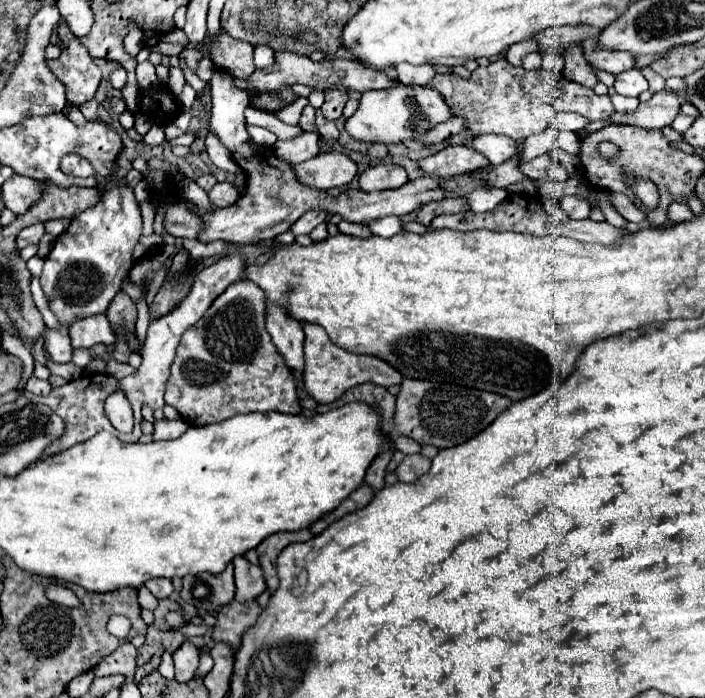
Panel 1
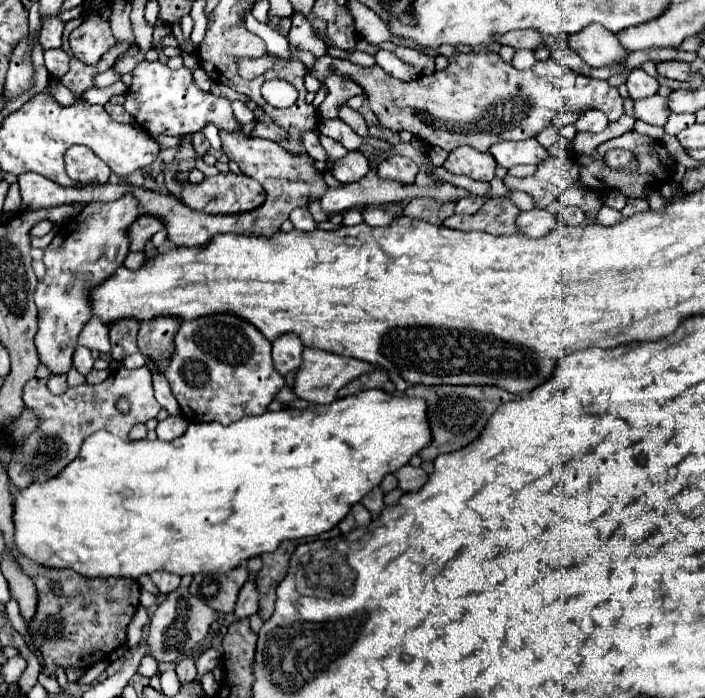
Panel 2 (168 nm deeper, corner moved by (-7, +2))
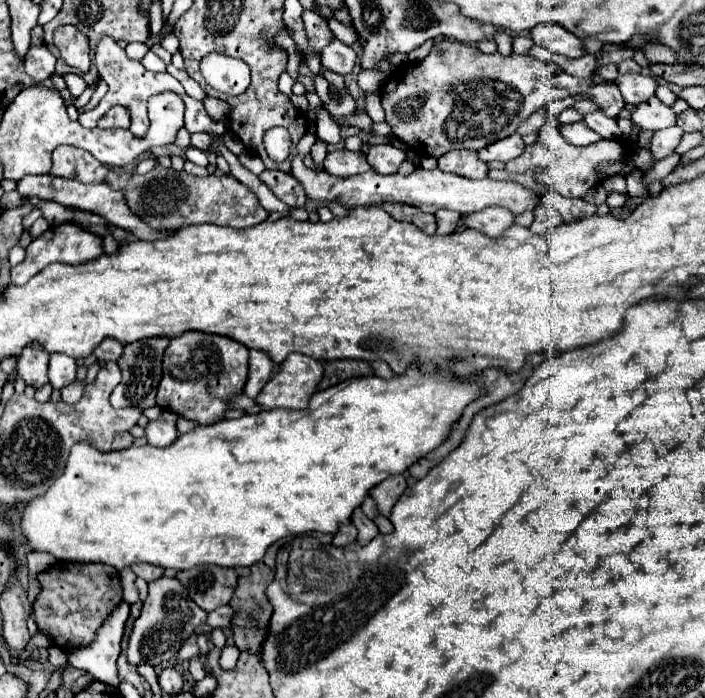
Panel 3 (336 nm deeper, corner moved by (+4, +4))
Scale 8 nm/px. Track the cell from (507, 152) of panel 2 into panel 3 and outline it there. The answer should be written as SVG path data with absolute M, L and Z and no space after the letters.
M512 134L512 136L504 138L504 140L498 140L496 144L488 144L488 148L478 150L478 158L482 162L492 162L492 160L508 162L508 160L518 158L522 152L524 152L522 138L518 134Z

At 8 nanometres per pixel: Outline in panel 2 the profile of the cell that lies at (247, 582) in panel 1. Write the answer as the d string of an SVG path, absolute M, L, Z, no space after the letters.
M253 576L247 580L247 584L243 586L241 594L239 594L239 600L237 600L237 606L233 610L233 616L237 620L243 620L243 618L249 618L257 612L259 608L259 594L255 590L255 584L253 584Z

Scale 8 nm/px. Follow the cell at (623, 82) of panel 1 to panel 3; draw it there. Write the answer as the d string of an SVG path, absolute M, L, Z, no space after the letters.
M620 74L616 78L616 86L620 88L626 104L640 104L654 96L656 92L656 80L646 74Z

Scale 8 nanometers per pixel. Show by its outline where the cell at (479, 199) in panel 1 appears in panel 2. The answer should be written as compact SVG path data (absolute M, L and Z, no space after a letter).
M469 198L469 200L463 200L463 202L457 202L455 204L455 214L475 214L479 210L479 206L483 206L485 200L483 198Z

